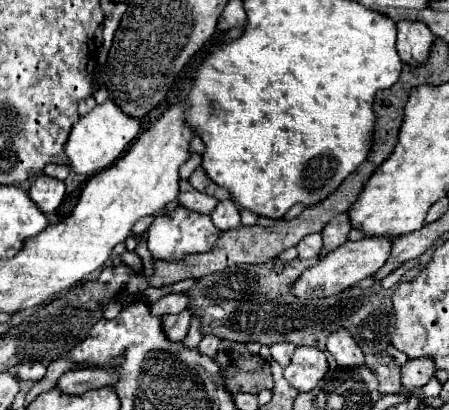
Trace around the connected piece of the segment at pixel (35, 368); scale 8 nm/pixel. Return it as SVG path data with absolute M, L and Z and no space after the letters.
M22 362L18 364L18 370L16 370L16 376L20 380L40 380L47 372L47 367L41 362Z

